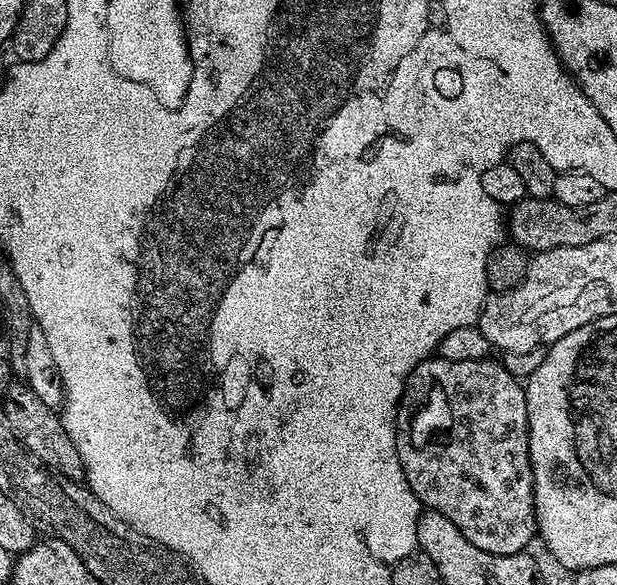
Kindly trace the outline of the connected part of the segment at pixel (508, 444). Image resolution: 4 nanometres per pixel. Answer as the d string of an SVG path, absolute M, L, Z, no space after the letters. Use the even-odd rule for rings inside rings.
M432 355L426 361L422 361L407 377L407 384L403 386L403 397L399 401L399 410L395 420L395 438L397 439L397 455L401 467L405 471L405 479L409 479L409 487L417 495L420 506L423 509L441 511L473 547L481 547L481 551L489 551L489 555L513 555L522 553L528 547L527 544L537 537L535 528L535 484L533 483L533 471L531 470L531 456L529 455L529 415L527 414L527 390L520 378L509 375L505 367L498 361L484 359L470 361L461 359L445 359L438 355Z

